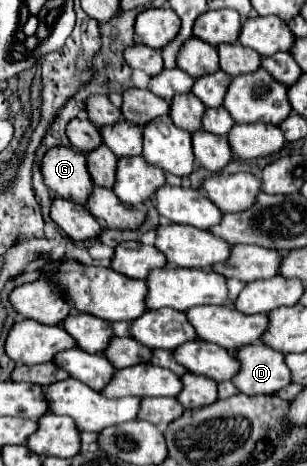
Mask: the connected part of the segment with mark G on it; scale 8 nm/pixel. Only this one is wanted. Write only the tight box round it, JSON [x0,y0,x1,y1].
[41,146,93,204]

